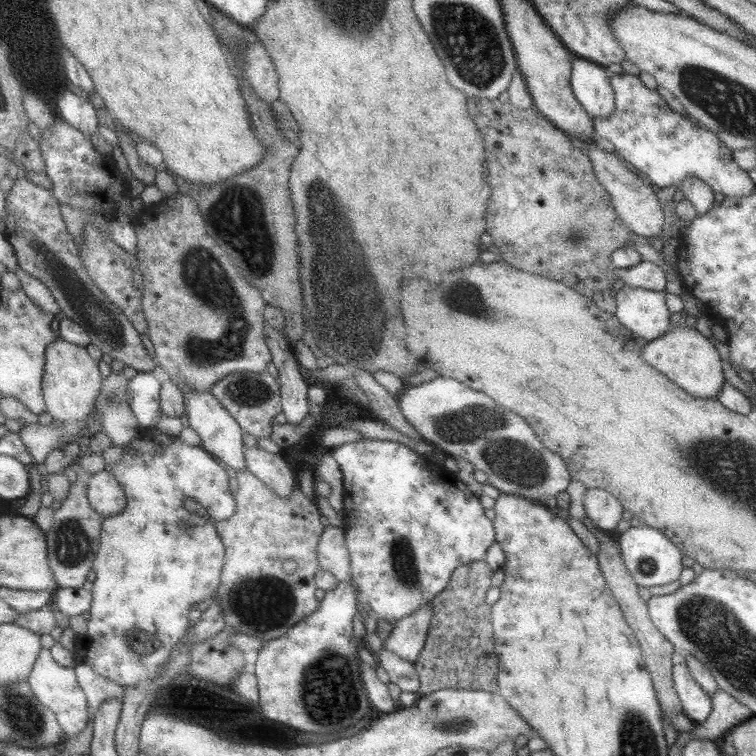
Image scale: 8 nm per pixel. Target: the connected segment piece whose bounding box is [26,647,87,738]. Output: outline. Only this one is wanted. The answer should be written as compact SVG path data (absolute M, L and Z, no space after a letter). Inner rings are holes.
M47 647L41 648L37 652L37 658L32 664L31 672L26 681L29 687L31 687L31 691L33 691L35 699L55 715L56 721L59 723L61 729L63 729L65 738L73 737L85 728L87 723L87 701L85 693L77 684L73 668L67 668L57 664L51 658Z

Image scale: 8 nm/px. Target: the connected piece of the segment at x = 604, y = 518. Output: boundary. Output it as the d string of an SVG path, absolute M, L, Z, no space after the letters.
M588 488L583 493L585 515L593 525L601 531L615 533L617 522L622 519L624 512L619 500L610 492L600 488Z

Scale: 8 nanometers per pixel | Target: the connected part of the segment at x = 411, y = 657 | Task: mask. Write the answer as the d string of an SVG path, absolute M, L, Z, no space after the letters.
M427 602L409 616L399 618L383 643L384 650L393 652L395 656L407 662L415 662L425 645L429 619L433 617L431 613L431 604Z

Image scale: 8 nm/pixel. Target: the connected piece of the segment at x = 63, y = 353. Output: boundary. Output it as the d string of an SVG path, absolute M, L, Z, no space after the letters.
M59 338L51 340L45 348L44 372L41 378L41 390L45 412L59 422L77 422L85 420L91 414L95 394L101 384L101 374L97 363L88 355L86 347L80 347Z

